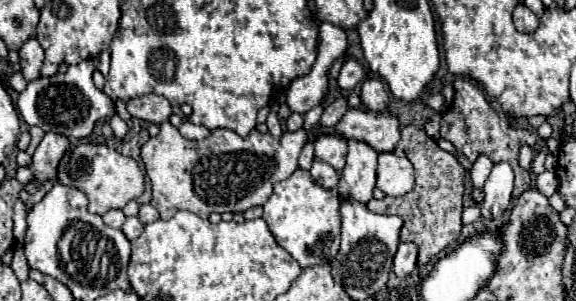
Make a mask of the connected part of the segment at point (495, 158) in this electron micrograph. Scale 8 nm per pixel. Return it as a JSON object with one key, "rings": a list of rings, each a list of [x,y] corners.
{"rings":[[[458,77],[454,81],[453,87],[456,89],[454,101],[452,101],[450,109],[444,111],[444,115],[442,115],[442,129],[440,129],[442,139],[454,143],[454,147],[458,151],[462,151],[472,163],[476,161],[476,157],[480,153],[488,155],[492,159],[492,163],[508,161],[514,167],[514,175],[516,175],[516,183],[514,183],[514,193],[512,195],[520,197],[530,187],[532,179],[530,179],[530,173],[518,165],[518,151],[520,151],[518,145],[528,143],[530,147],[534,147],[536,145],[536,135],[526,131],[526,129],[516,129],[508,121],[500,119],[500,115],[486,101],[484,93],[476,85],[472,85],[470,81]]]}

